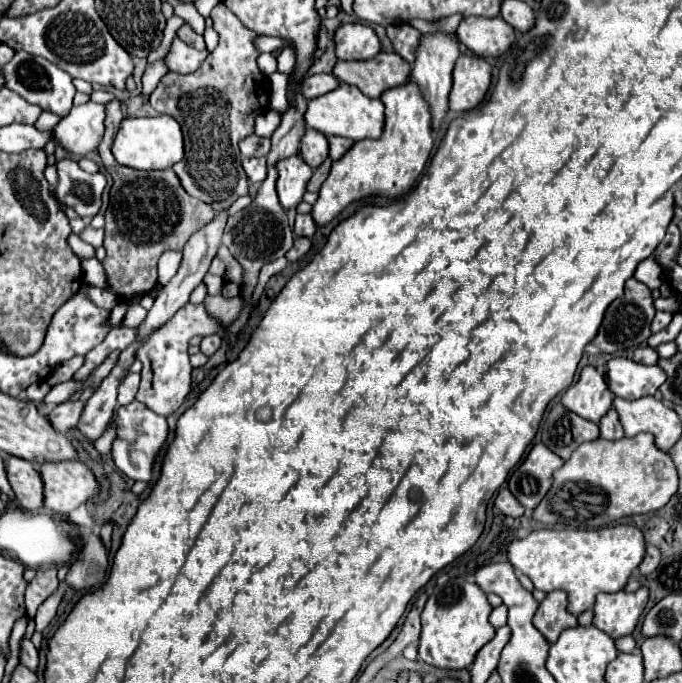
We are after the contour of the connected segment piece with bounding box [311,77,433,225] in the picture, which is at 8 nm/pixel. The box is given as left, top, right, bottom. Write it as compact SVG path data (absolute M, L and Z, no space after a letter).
M409 77L407 83L397 85L393 89L383 91L383 95L379 97L381 103L385 105L385 127L383 127L383 135L379 139L361 139L357 141L349 153L345 153L339 161L333 161L331 173L325 179L325 183L321 185L319 191L319 199L313 205L313 219L317 221L317 225L325 225L329 221L333 221L351 201L357 201L361 197L367 195L387 195L387 197L399 197L403 193L407 193L411 189L411 185L415 183L415 179L423 173L425 163L431 155L433 149L433 129L431 129L431 107L425 101L417 81L413 77Z

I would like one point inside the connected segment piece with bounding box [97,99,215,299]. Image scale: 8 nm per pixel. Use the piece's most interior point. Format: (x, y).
(149, 212)

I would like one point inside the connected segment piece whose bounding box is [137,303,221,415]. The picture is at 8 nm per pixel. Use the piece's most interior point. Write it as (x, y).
(167, 351)

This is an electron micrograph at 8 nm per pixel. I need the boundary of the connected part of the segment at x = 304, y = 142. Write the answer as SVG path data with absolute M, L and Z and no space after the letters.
M305 129L305 135L301 137L299 155L307 165L311 165L311 169L319 167L329 155L327 137L315 129Z

